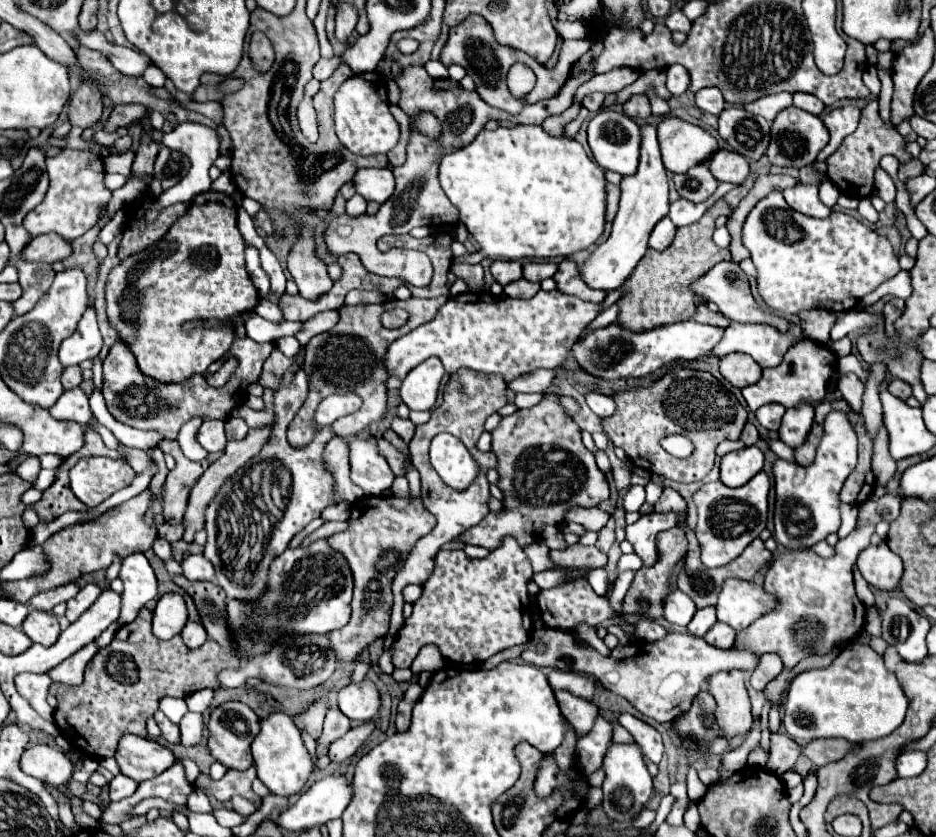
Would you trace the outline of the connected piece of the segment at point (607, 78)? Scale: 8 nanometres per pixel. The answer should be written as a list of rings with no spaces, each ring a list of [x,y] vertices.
[[[618,68],[618,70],[610,70],[606,74],[596,74],[592,80],[588,80],[586,84],[582,84],[576,92],[576,102],[582,102],[584,96],[588,96],[590,92],[620,92],[624,86],[632,84],[638,78],[638,72],[634,68]]]

